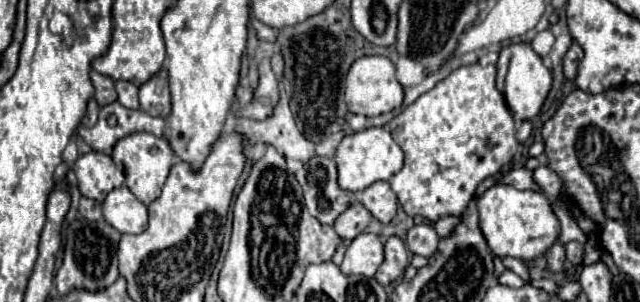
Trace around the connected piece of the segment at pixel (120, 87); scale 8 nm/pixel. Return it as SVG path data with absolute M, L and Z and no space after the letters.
M119 80L115 82L115 90L117 90L117 100L125 106L125 108L139 108L139 100L137 100L137 92L139 88L131 82L125 82L125 80Z

